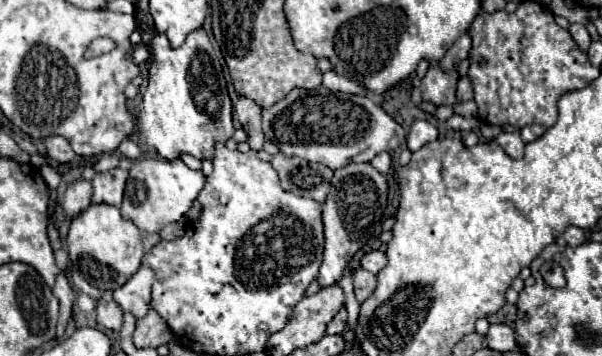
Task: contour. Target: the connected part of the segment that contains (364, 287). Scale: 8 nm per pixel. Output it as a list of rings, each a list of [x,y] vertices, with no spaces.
[[[355,269],[353,271],[353,287],[355,287],[355,297],[359,303],[363,303],[373,291],[375,291],[375,275],[365,271],[365,269]]]

